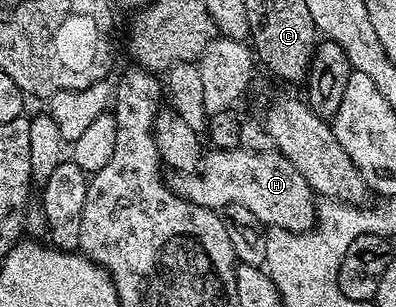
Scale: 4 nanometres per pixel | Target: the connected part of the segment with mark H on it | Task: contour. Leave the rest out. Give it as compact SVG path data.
M243 147L234 148L232 151L212 149L199 161L198 169L191 173L176 173L170 179L171 190L189 199L194 205L202 205L213 209L225 209L232 203L245 206L256 218L257 224L268 229L281 231L301 232L315 228L317 224L317 196L312 186L298 173L296 166L279 151L245 151Z

